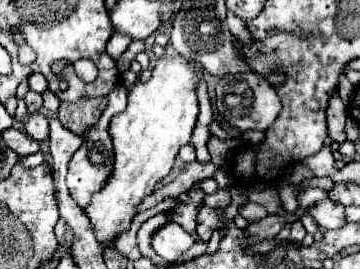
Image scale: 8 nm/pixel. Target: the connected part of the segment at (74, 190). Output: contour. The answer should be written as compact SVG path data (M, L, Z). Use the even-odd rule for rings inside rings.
M116 84L114 90L110 90L108 94L108 106L102 114L102 118L98 120L98 128L94 128L94 136L90 136L90 140L84 140L82 148L78 148L68 164L68 176L66 176L66 184L68 184L68 190L70 190L70 196L76 200L76 204L80 208L86 208L92 200L94 194L98 194L102 190L102 186L106 184L106 180L110 178L110 172L114 168L114 150L112 150L112 138L108 134L108 124L110 124L110 118L122 110L126 110L126 88L124 84Z

